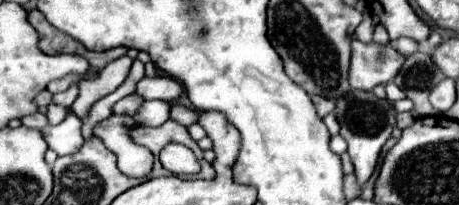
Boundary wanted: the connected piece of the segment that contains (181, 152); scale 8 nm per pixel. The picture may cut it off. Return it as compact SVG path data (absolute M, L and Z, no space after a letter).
M167 144L163 148L163 154L161 154L161 162L163 166L177 174L177 176L185 176L185 174L197 174L199 172L199 162L195 158L195 154L183 146L183 144Z

